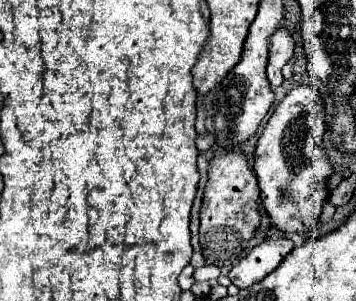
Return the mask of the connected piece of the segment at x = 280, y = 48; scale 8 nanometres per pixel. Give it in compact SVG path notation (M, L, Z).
M280 27L270 37L270 61L268 61L268 81L270 85L282 85L282 67L292 59L294 55L294 39L286 27Z

